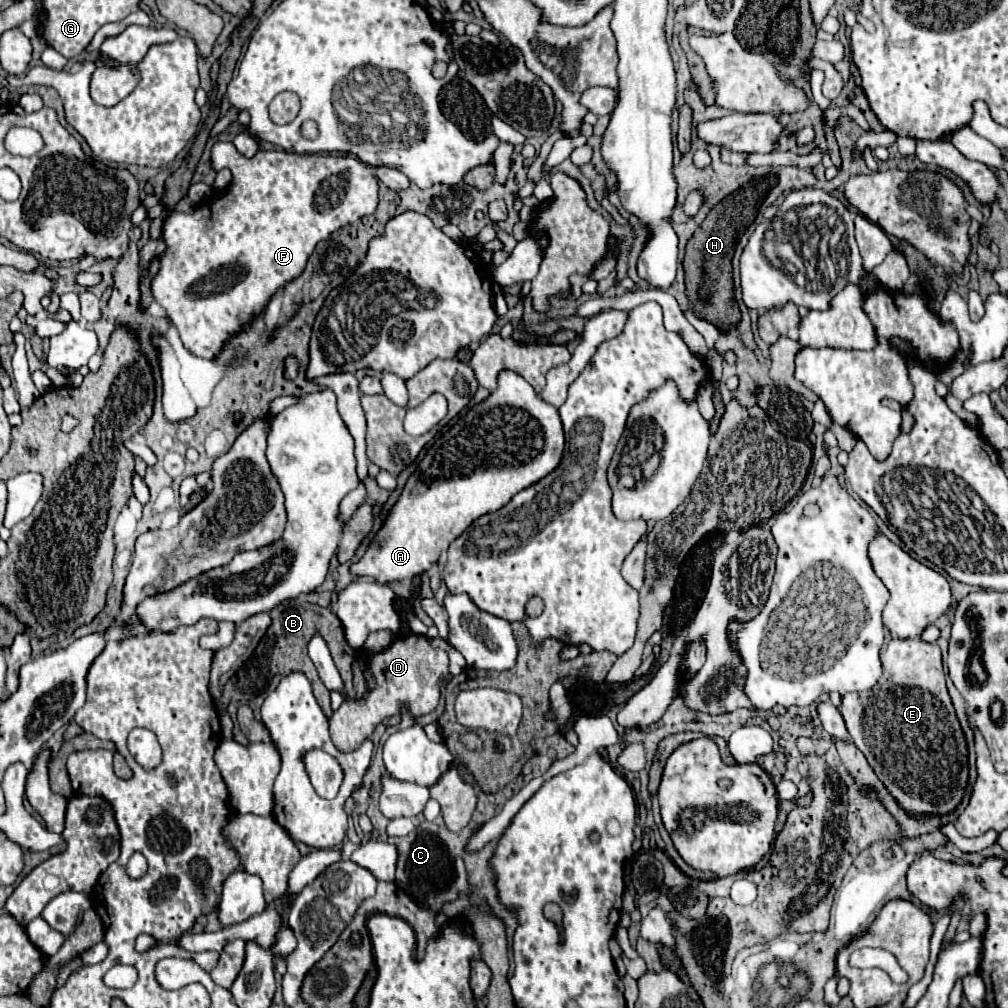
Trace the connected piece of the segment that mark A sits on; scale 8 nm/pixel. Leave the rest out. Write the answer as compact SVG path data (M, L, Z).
M500 372L500 376L498 376L498 388L496 388L484 402L480 402L480 404L476 404L472 410L468 410L468 412L462 416L462 420L458 420L452 428L448 428L442 436L438 436L438 440L434 440L434 442L430 444L430 448L428 448L426 458L424 458L422 464L426 464L428 470L436 470L436 472L438 472L438 470L444 470L444 472L438 472L438 476L428 476L428 472L422 470L422 472L416 472L416 474L412 474L412 476L408 478L408 482L406 482L406 486L404 486L404 492L402 492L402 498L400 498L398 504L394 506L392 514L388 515L384 524L385 527L382 527L377 532L377 535L361 560L351 566L351 572L357 576L374 578L380 584L388 584L388 582L402 580L402 578L408 578L408 580L410 580L412 576L422 574L424 570L428 570L428 568L440 558L440 554L450 546L450 542L452 542L456 536L460 536L476 518L480 518L482 514L499 510L504 504L510 502L510 498L512 498L514 494L518 494L520 490L524 490L524 488L532 486L534 482L542 480L546 474L550 474L550 470L556 470L556 468L558 468L558 462L562 460L562 450L564 450L564 430L562 430L562 422L560 422L558 410L556 410L554 406L546 404L542 398L538 398L536 392L534 392L534 388L532 388L522 376L518 376L518 374L514 374L514 372Z

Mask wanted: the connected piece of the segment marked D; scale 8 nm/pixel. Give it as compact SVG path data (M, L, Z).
M412 634L374 654L370 660L370 670L376 678L376 688L368 692L366 700L362 702L342 702L342 706L330 718L330 736L340 750L358 748L384 718L402 716L402 708L408 708L408 714L412 716L432 712L440 700L440 686L448 676L448 654L440 648L432 648L424 636Z

